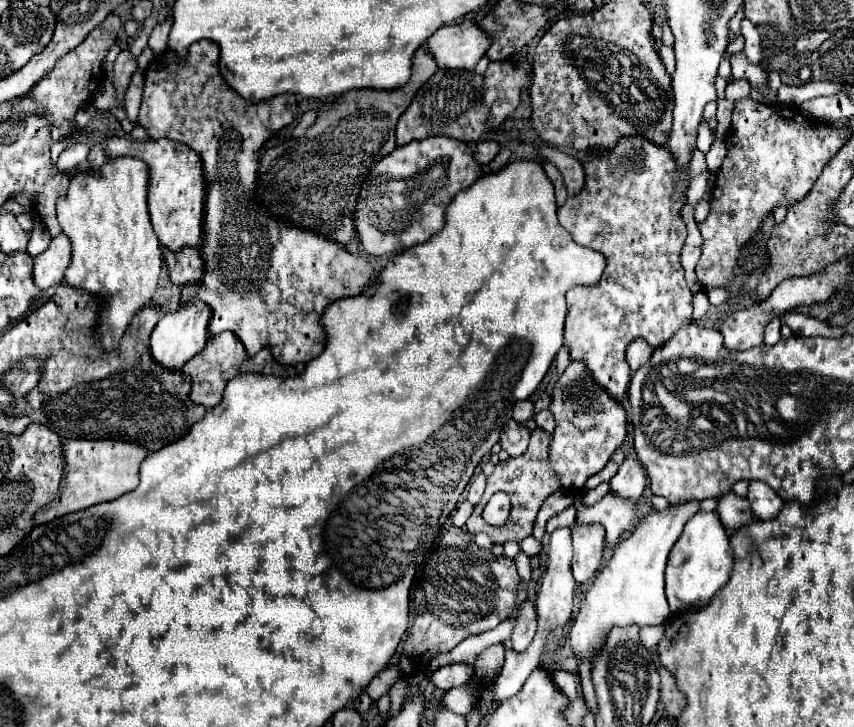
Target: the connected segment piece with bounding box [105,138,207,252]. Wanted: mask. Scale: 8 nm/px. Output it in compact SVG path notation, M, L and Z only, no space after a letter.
M109 138L105 144L109 158L131 156L141 158L149 166L149 214L159 242L167 250L181 250L185 246L201 248L205 240L203 212L205 212L205 174L201 170L201 154L187 148L187 144L173 140L129 140Z

